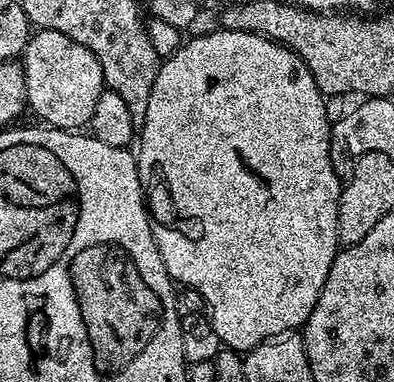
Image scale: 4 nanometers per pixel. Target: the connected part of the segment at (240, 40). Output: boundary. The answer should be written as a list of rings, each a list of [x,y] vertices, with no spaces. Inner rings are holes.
[[[218,27],[214,32],[186,39],[182,43],[181,48],[175,50],[175,54],[166,56],[160,61],[157,77],[155,78],[155,86],[151,86],[151,98],[147,98],[147,118],[143,122],[141,129],[139,129],[139,144],[141,140],[141,149],[136,149],[135,152],[137,173],[141,179],[141,186],[145,193],[145,202],[149,213],[149,225],[153,231],[155,242],[159,246],[159,254],[163,258],[163,266],[167,266],[167,270],[169,271],[169,277],[178,285],[194,288],[195,290],[199,290],[199,294],[203,294],[205,304],[209,307],[209,317],[213,323],[215,334],[219,334],[224,347],[232,348],[235,352],[242,354],[250,352],[251,349],[259,346],[264,340],[272,340],[274,336],[284,336],[304,326],[311,314],[311,310],[315,306],[315,302],[319,298],[319,290],[323,290],[323,282],[327,282],[327,270],[331,270],[331,262],[338,254],[337,203],[341,197],[342,181],[339,179],[337,171],[334,170],[333,163],[331,162],[331,150],[329,149],[331,123],[328,120],[326,103],[326,97],[322,96],[319,86],[315,86],[315,78],[311,78],[311,70],[307,70],[307,66],[303,61],[291,49],[285,48],[282,44],[277,44],[273,40],[269,40],[259,34]]]

